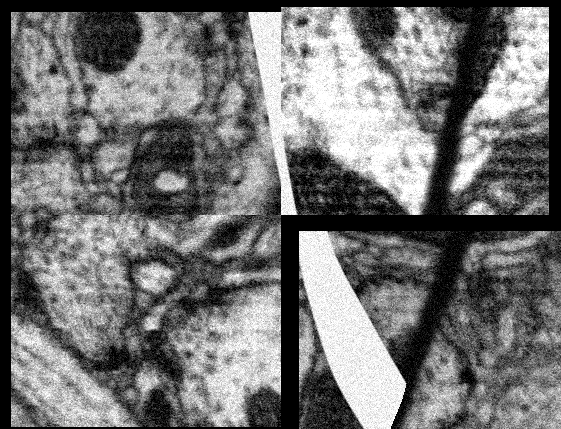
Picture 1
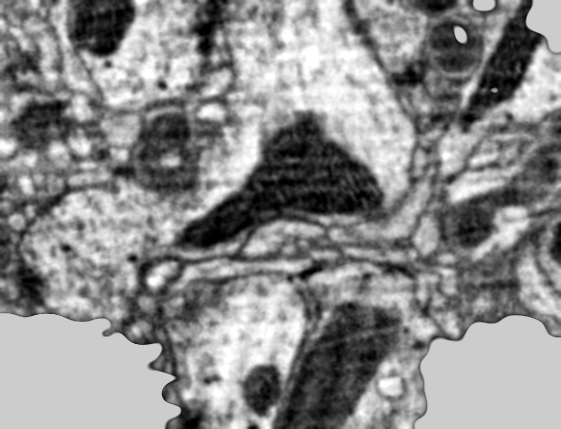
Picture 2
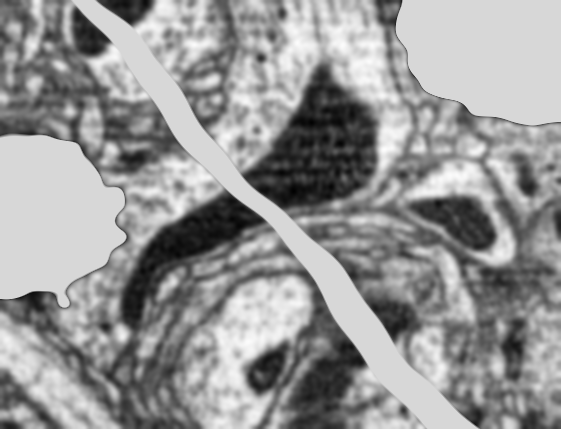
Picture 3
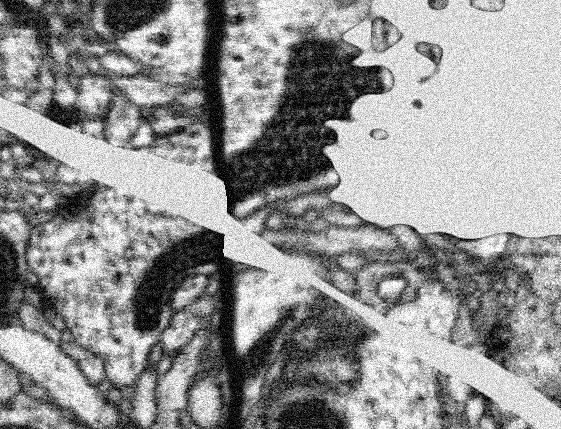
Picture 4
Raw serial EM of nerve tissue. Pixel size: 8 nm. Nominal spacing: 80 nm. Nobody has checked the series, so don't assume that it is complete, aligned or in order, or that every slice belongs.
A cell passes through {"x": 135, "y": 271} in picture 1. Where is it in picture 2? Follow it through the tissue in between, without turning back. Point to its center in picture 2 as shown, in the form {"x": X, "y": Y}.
{"x": 157, "y": 276}

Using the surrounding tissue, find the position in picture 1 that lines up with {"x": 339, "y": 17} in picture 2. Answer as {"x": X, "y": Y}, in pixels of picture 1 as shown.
{"x": 361, "y": 18}

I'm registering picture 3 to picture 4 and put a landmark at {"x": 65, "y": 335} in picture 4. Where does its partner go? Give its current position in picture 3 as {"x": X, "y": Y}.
{"x": 52, "y": 329}

